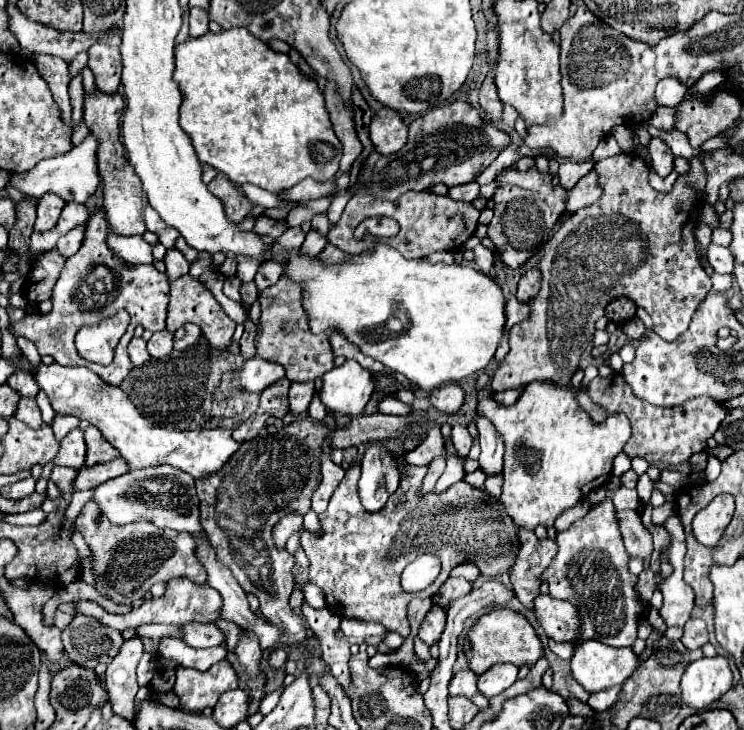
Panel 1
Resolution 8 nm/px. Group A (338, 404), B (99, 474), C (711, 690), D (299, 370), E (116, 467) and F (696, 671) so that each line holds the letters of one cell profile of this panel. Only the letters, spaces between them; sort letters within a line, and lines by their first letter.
A
B E
C F
D

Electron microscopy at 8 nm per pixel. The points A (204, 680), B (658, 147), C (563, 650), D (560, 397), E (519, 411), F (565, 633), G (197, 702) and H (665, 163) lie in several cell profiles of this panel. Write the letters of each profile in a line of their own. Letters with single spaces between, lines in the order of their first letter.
A G
B H
C
D E
F

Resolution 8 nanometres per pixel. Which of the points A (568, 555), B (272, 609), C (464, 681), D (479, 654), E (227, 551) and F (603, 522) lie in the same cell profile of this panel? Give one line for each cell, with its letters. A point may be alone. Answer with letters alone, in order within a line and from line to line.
A F
B E
C
D

